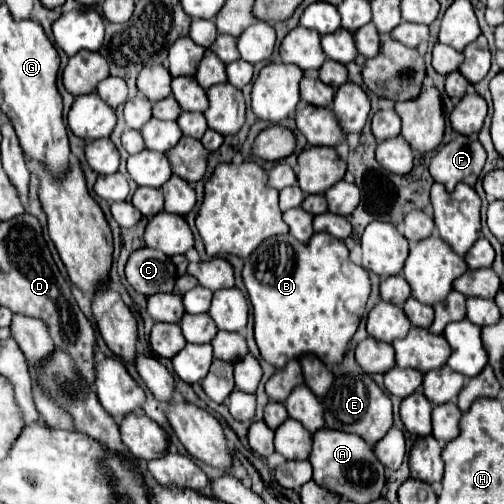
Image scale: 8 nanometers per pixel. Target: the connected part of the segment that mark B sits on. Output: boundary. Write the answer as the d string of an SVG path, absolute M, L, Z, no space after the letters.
M328 232L314 234L306 244L298 242L290 234L272 236L244 260L242 278L254 310L256 344L268 364L284 368L288 360L300 358L302 354L320 356L326 366L342 362L346 346L360 324L370 296L368 272L350 260L350 252L342 240L328 236Z

